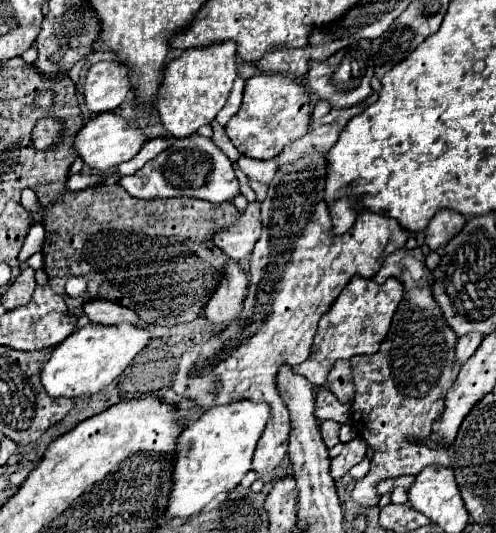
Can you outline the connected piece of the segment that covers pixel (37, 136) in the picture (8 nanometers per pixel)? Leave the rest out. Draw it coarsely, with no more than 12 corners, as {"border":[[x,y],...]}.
{"border":[[52,118],[40,120],[32,132],[36,148],[48,148],[62,132]]}

